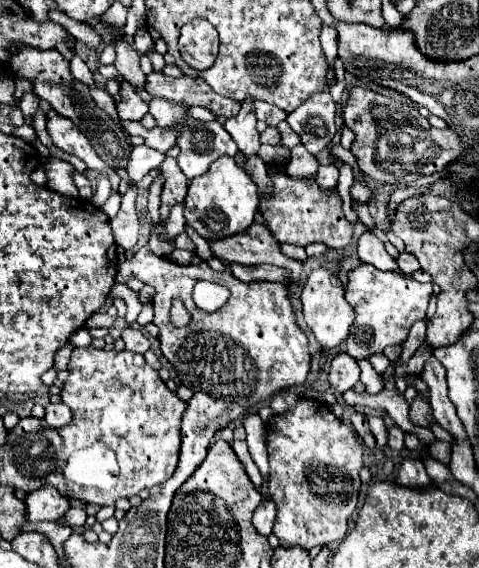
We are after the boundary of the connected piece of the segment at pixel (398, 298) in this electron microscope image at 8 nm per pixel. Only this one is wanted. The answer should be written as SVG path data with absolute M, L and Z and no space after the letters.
M361 264L349 272L345 286L345 300L355 310L355 322L345 340L347 354L357 360L365 360L371 354L381 352L389 344L403 344L409 328L417 320L425 320L427 304L431 298L431 284L419 284L397 272L383 272L371 264Z

